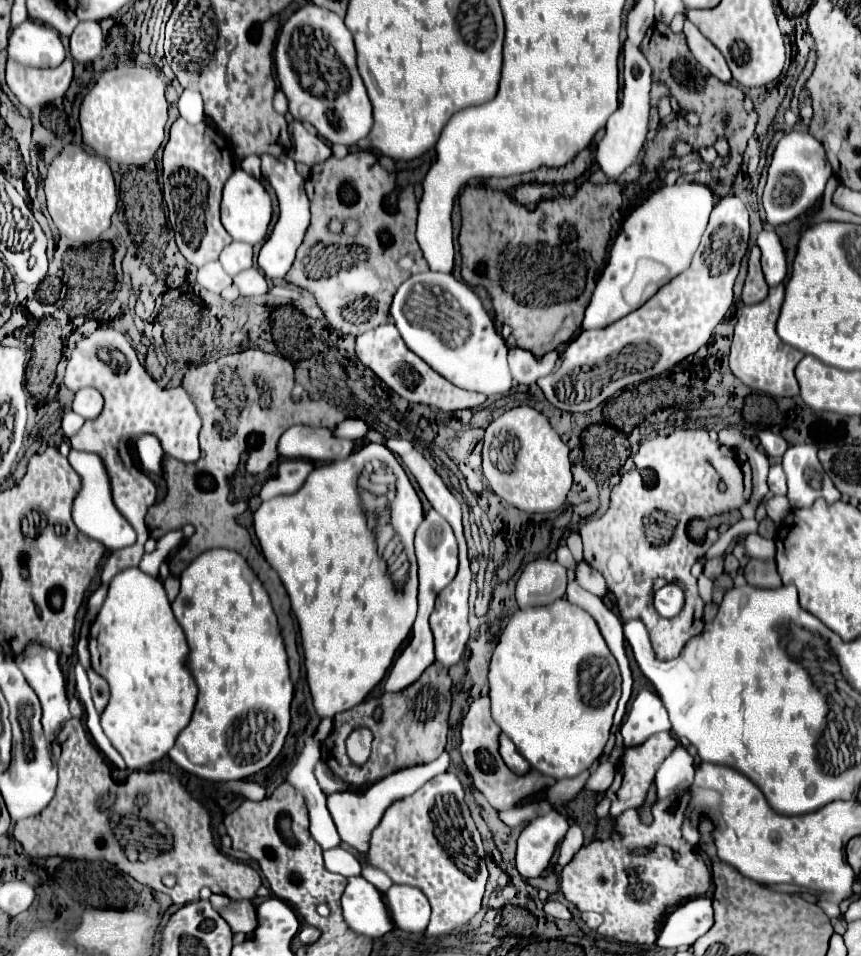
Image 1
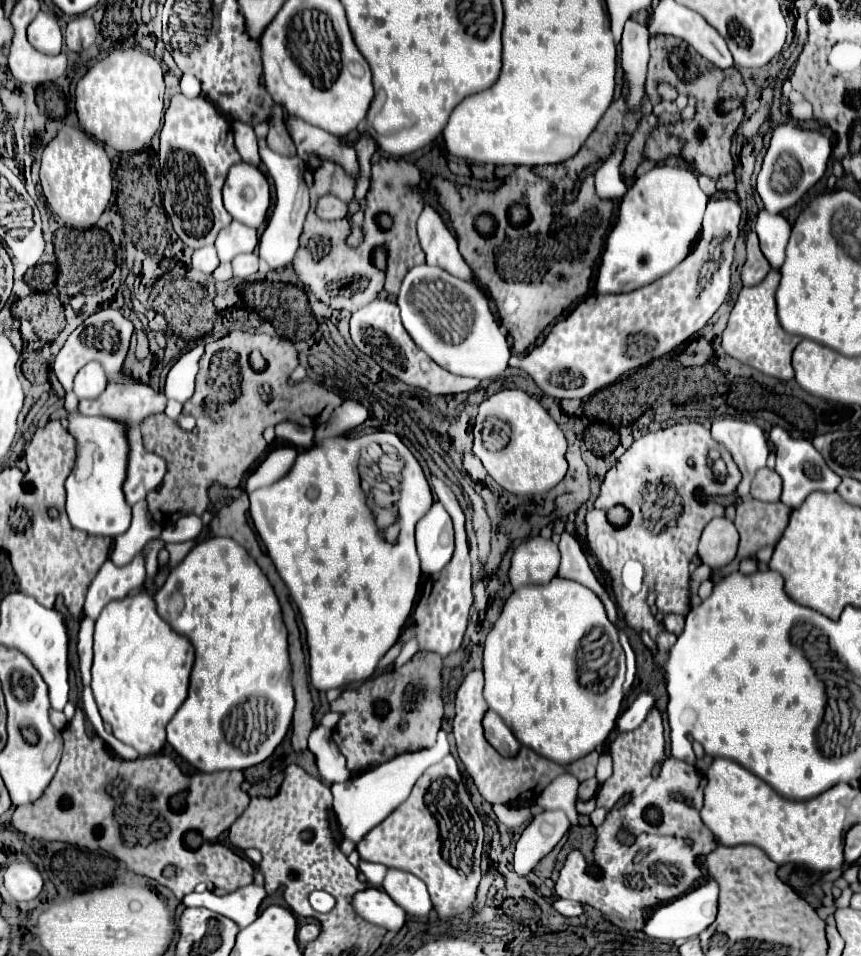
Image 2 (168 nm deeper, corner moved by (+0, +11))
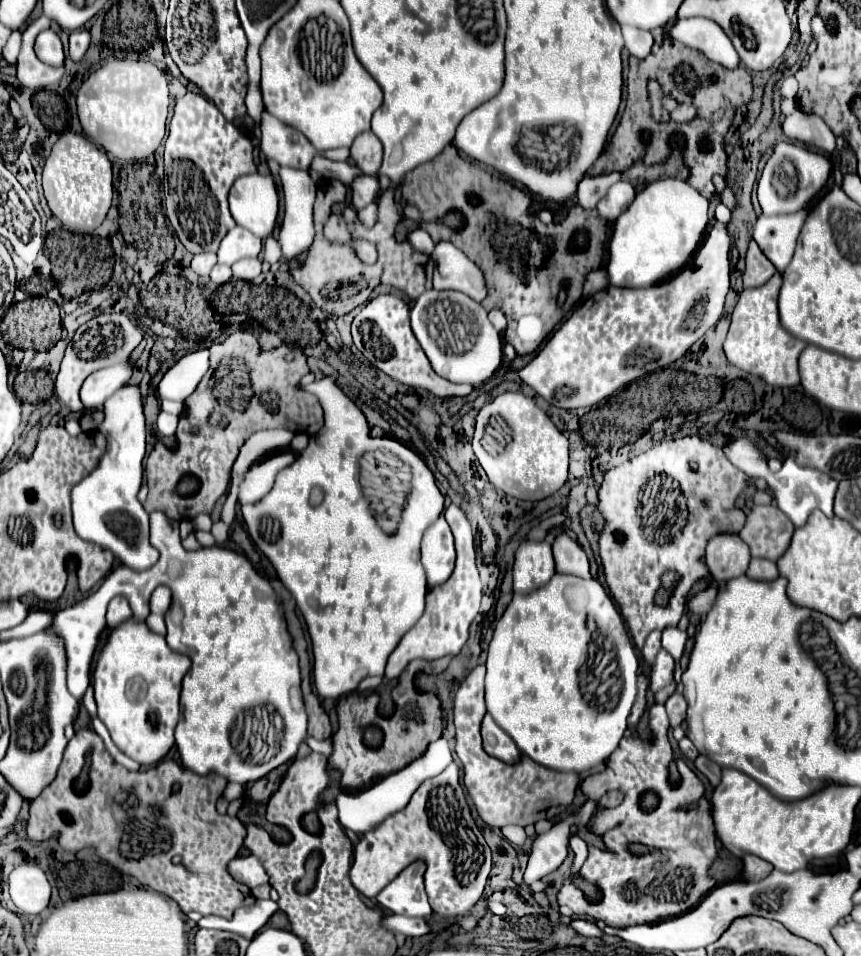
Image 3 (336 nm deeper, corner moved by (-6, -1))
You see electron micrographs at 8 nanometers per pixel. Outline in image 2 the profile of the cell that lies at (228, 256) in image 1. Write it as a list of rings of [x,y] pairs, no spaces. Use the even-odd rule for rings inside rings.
[[[231,221],[227,229],[221,229],[215,241],[215,249],[219,255],[219,261],[231,261],[239,253],[251,253],[255,251],[259,239],[257,231],[253,227],[247,227],[239,221]]]

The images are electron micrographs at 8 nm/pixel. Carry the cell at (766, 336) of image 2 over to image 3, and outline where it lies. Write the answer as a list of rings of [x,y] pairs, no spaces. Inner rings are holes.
[[[775,273],[763,287],[745,289],[739,295],[735,311],[731,315],[731,327],[725,339],[725,355],[735,367],[755,377],[761,377],[767,385],[795,387],[799,385],[797,359],[807,345],[805,341],[795,339],[781,327],[777,313],[779,289],[781,289],[781,275]]]

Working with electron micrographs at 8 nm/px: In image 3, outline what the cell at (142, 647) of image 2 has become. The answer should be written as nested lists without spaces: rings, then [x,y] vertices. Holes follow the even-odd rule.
[[[127,619],[125,623],[111,629],[111,633],[105,639],[105,645],[99,653],[95,671],[93,671],[93,687],[95,687],[95,701],[97,701],[97,715],[107,725],[111,739],[115,745],[135,759],[141,765],[157,765],[173,747],[173,731],[181,715],[179,707],[179,695],[181,695],[181,681],[185,673],[189,671],[189,657],[175,653],[169,649],[163,635],[153,633],[145,621],[139,619]]]

